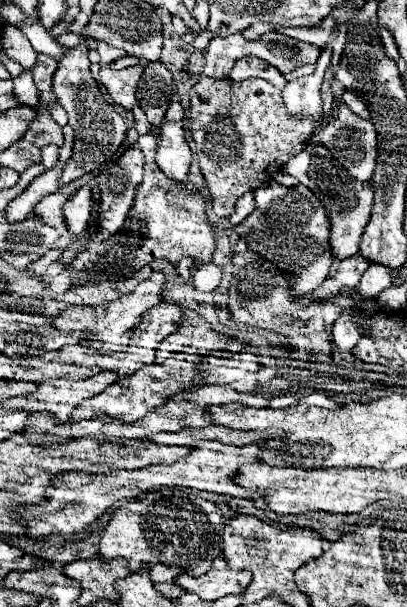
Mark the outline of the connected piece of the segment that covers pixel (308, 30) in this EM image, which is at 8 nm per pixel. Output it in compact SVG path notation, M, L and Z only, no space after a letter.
M326 17L326 19L322 19L320 23L310 25L310 27L277 27L277 31L293 39L306 41L306 43L310 43L310 45L316 45L316 47L324 49L324 47L328 45L328 41L330 41L330 33L334 31L334 19L332 19L332 17Z

